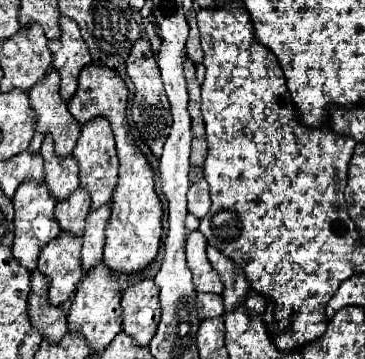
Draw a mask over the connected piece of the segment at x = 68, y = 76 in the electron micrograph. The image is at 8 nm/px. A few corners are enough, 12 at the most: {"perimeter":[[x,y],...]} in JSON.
{"perimeter":[[61,18],[61,40],[49,42],[59,94],[77,92],[79,72],[91,62],[79,26]]}

